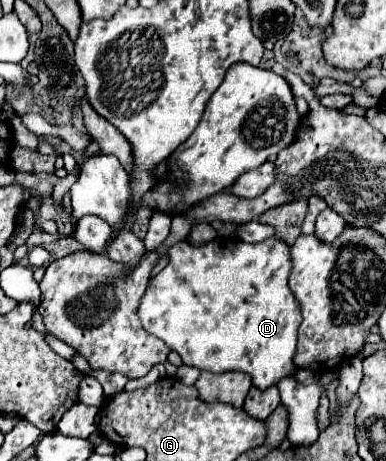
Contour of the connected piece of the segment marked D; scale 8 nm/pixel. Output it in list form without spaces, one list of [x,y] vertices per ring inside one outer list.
[[[276,237],[264,239],[264,241],[254,243],[254,245],[244,243],[240,239],[226,239],[226,241],[224,239],[214,239],[214,241],[210,241],[210,243],[201,247],[190,245],[188,241],[180,241],[168,251],[168,255],[170,255],[170,263],[156,277],[150,279],[148,289],[146,289],[144,297],[140,299],[138,317],[142,321],[142,327],[148,333],[162,339],[172,351],[176,351],[182,357],[182,363],[186,363],[186,365],[194,365],[194,367],[198,367],[202,371],[212,371],[212,373],[242,371],[242,373],[252,375],[254,385],[260,387],[260,389],[268,389],[270,385],[276,385],[284,375],[294,371],[292,357],[294,357],[294,351],[296,351],[296,335],[298,335],[302,315],[300,315],[300,303],[294,297],[294,293],[290,291],[290,287],[288,287],[288,277],[290,277],[290,271],[292,271],[292,255],[290,255],[290,245],[288,243],[284,243],[284,241],[276,239]]]

